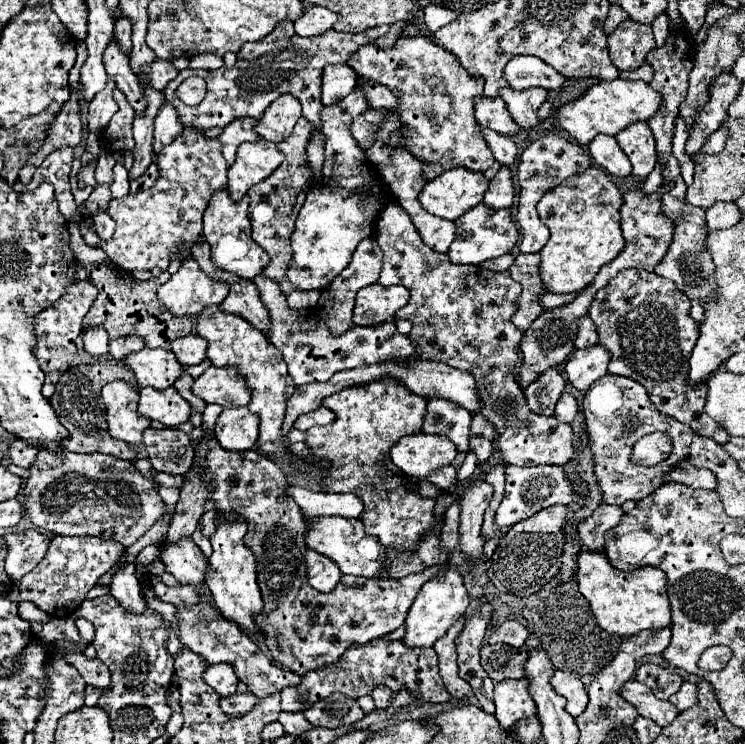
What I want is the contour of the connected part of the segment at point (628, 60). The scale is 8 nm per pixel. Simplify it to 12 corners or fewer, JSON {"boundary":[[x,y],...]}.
{"boundary":[[624,20],[608,36],[618,70],[636,70],[656,48],[652,26]]}

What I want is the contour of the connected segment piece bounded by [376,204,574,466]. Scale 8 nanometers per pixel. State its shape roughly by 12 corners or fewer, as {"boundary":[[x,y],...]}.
{"boundary":[[400,204],[376,226],[422,360],[476,378],[506,464],[566,464],[572,428],[516,382],[522,286],[456,266]]}

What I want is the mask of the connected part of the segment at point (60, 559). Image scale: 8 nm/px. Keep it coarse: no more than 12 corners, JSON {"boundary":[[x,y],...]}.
{"boundary":[[54,536],[16,584],[68,618],[122,554],[114,540]]}

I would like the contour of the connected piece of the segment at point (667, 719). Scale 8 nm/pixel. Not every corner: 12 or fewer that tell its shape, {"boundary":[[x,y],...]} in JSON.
{"boundary":[[628,680],[620,688],[640,716],[660,728],[678,716],[670,702],[656,698],[646,684]]}

